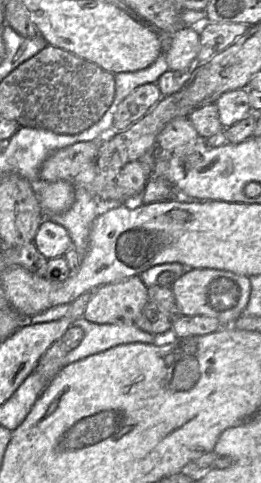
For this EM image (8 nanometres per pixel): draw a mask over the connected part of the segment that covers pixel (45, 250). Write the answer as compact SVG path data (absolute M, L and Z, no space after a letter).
M46 217L42 221L33 243L47 260L64 256L72 247L71 237L67 230Z

